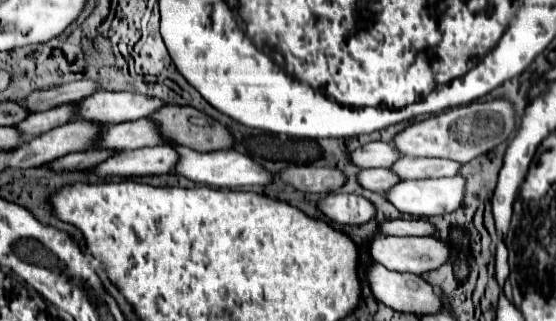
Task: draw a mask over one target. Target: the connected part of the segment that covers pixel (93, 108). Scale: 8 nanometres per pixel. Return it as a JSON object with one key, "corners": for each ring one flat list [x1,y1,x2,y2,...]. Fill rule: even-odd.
{"corners":[[104,89,82,99,80,103,82,103,80,119,102,119,102,123,110,125,150,117,162,107,166,107,166,101,158,97,140,93,116,93]]}

